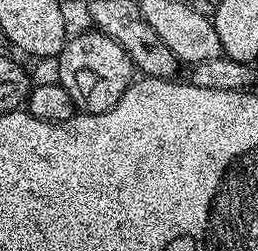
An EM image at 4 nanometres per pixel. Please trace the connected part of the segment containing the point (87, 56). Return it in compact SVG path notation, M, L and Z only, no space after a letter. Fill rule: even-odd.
M89 30L75 39L73 36L56 59L56 81L64 89L68 89L75 108L83 115L95 115L112 109L112 105L116 105L116 101L124 97L136 78L136 68L128 53L124 53L124 49L120 49L120 45L116 45L116 41L112 41L112 37L108 37L103 31Z

